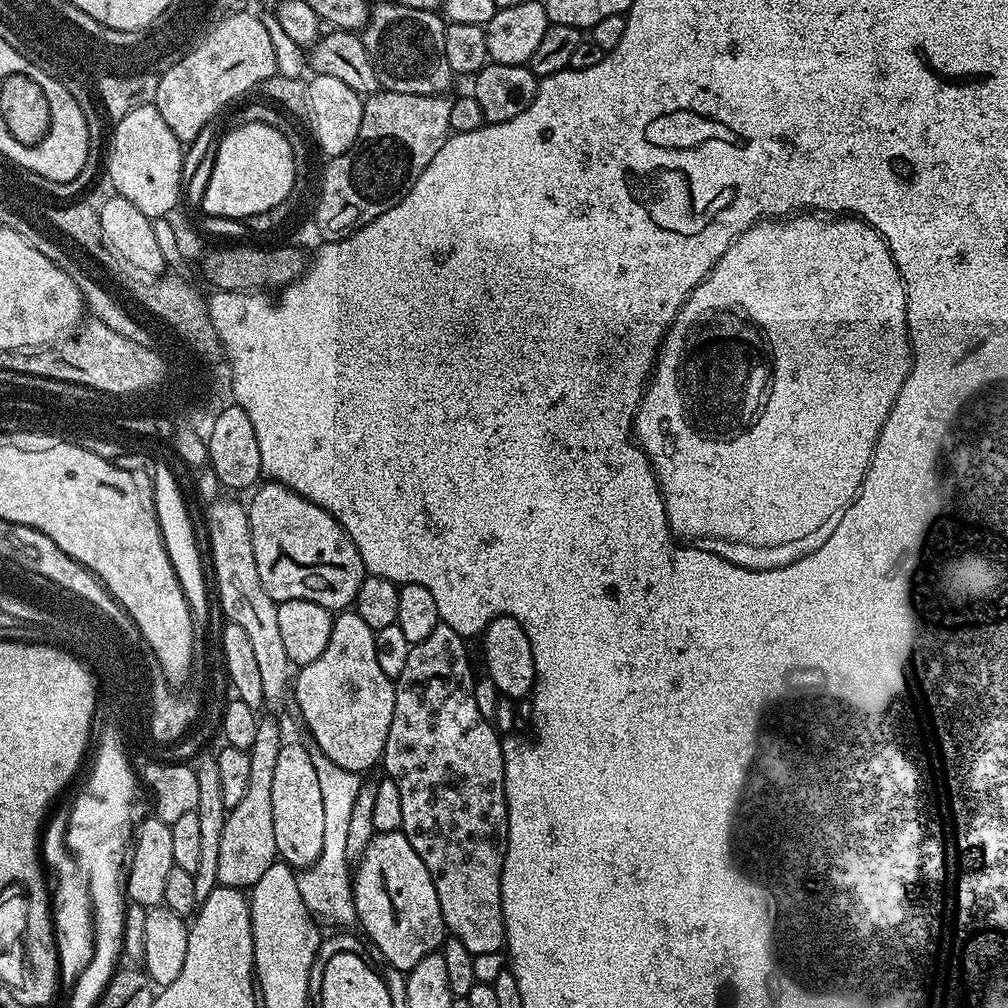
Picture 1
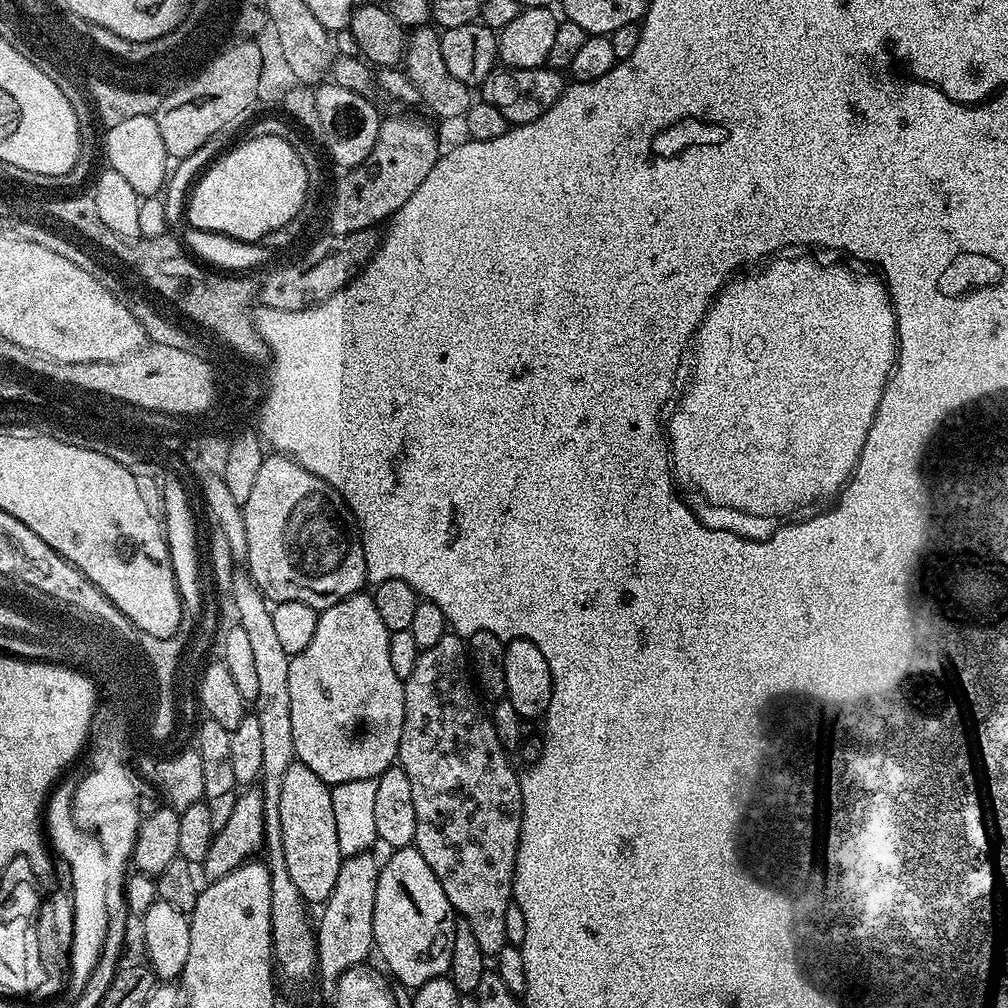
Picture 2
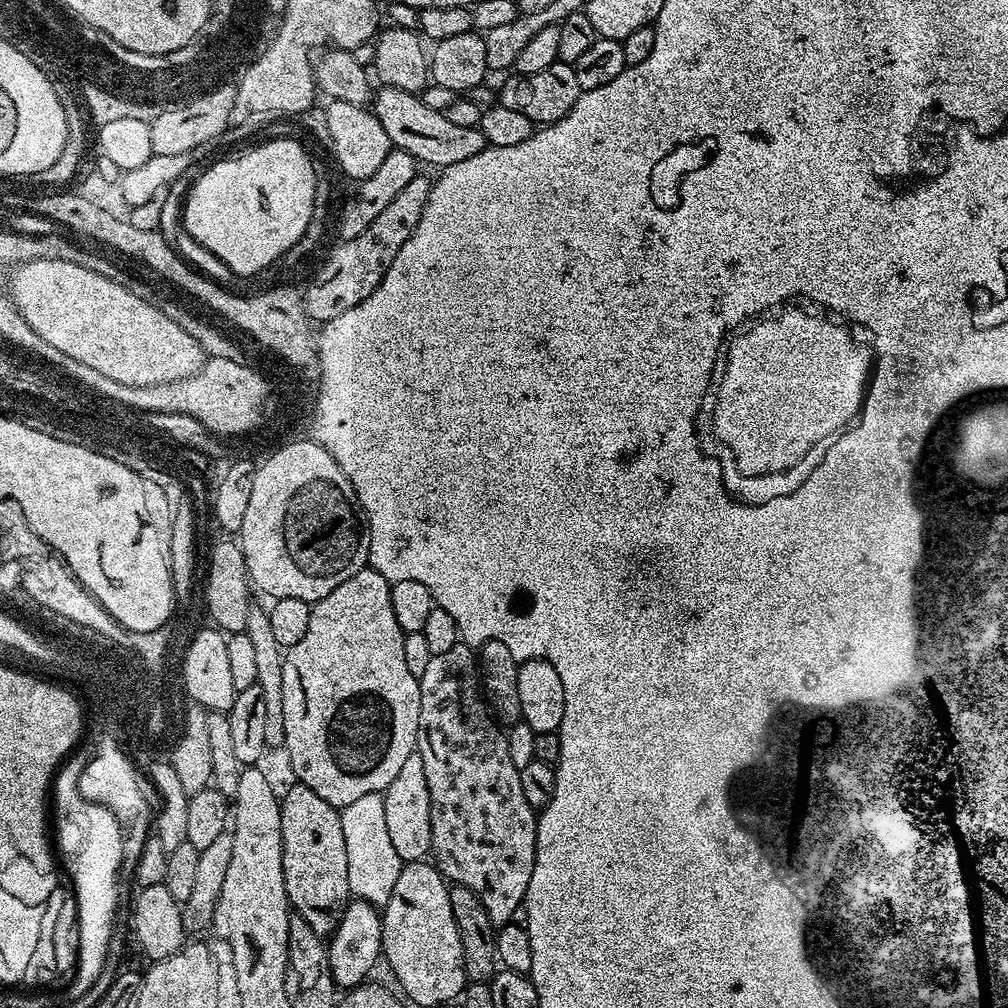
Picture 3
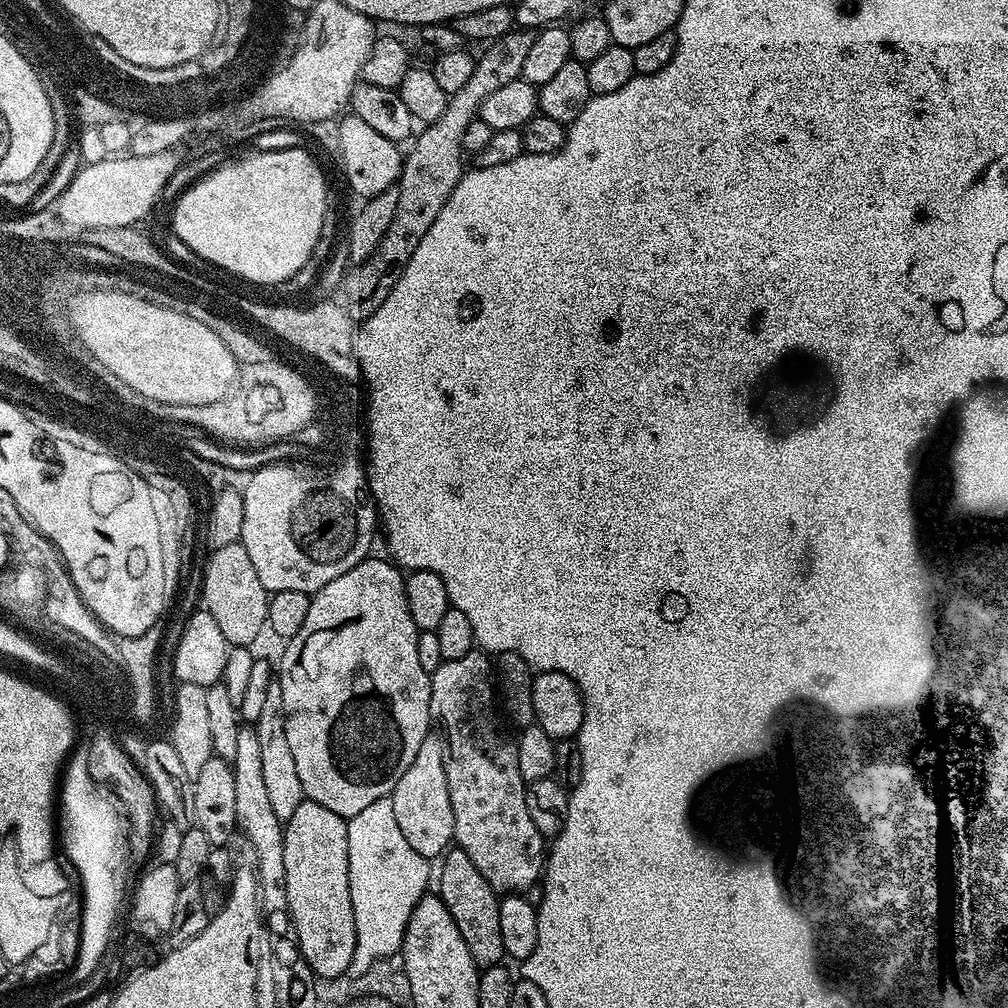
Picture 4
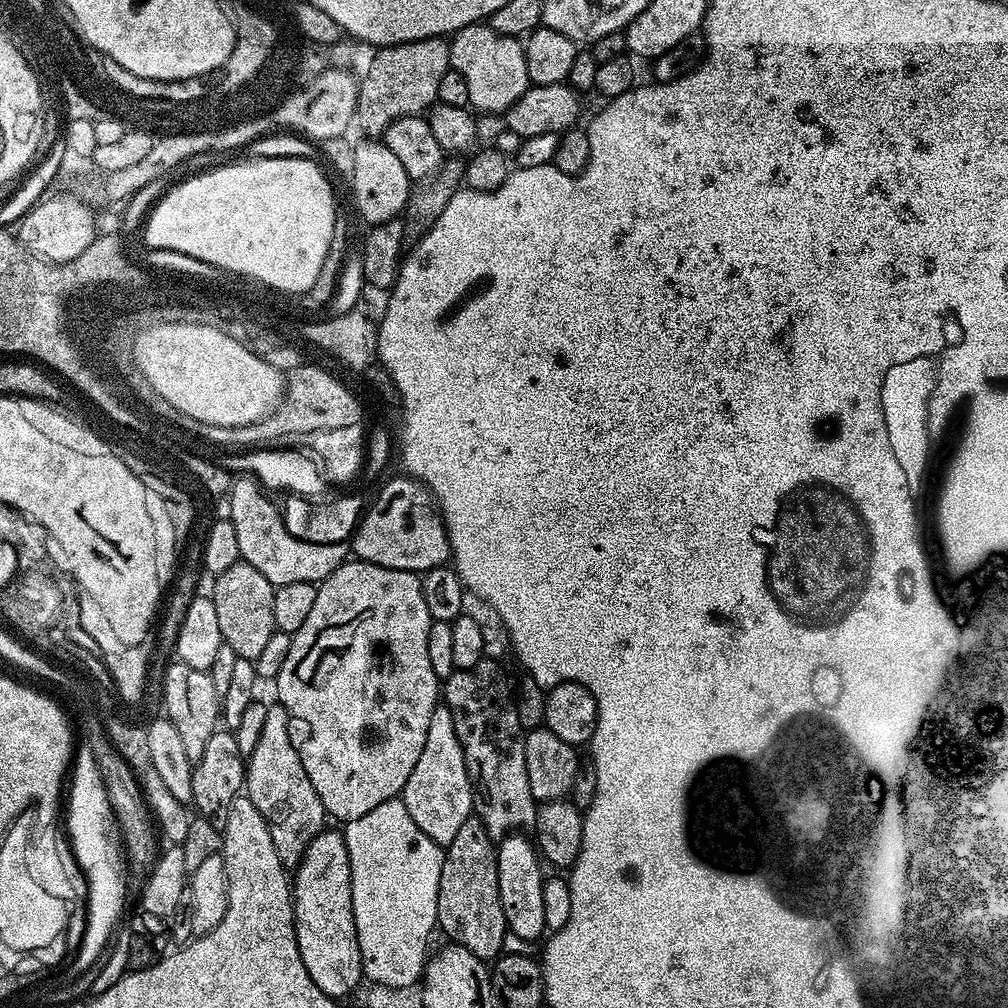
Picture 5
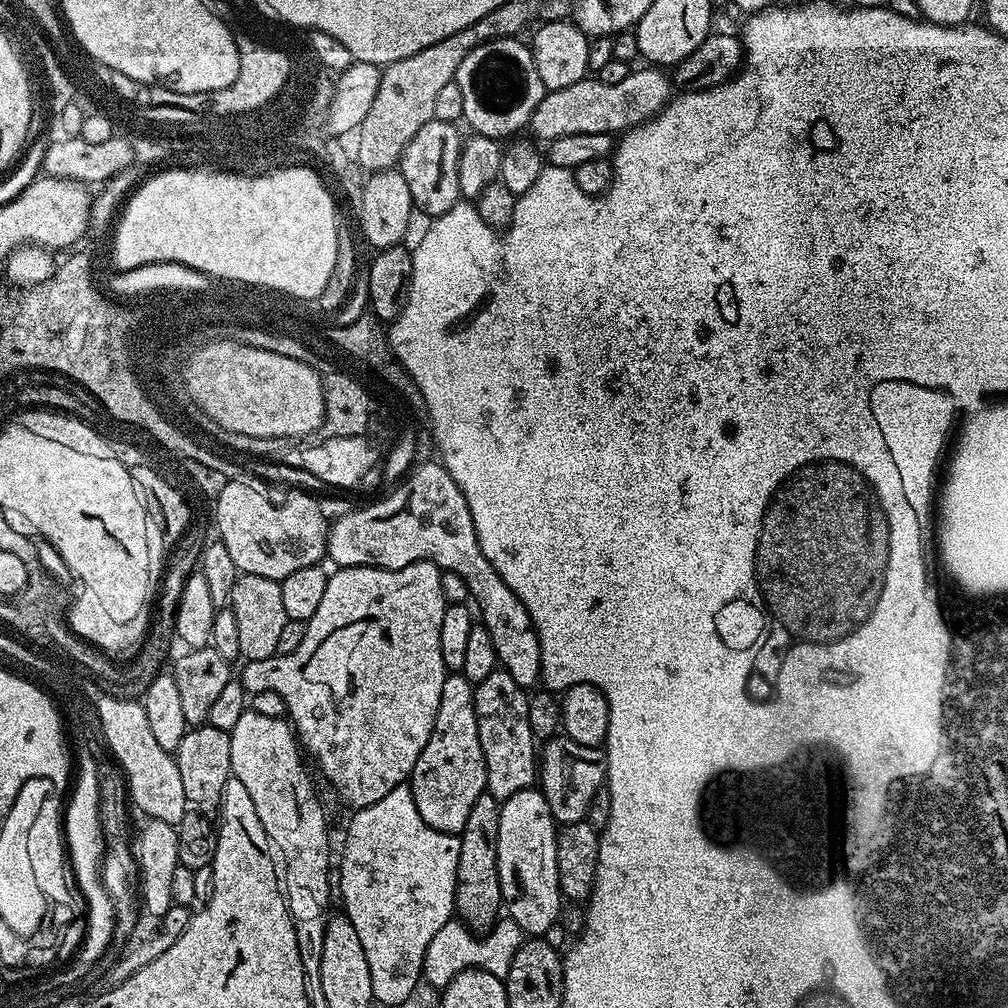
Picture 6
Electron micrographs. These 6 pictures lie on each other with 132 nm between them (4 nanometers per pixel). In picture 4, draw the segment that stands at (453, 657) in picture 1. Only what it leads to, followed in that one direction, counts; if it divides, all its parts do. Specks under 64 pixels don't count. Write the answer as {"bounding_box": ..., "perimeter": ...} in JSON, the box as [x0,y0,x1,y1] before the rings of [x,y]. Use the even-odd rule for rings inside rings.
{"bounding_box":[430,650,546,894],"perimeter":[[[473,650],[470,654],[462,654],[462,658],[446,660],[438,666],[438,670],[430,673],[432,681],[430,682],[430,714],[438,729],[439,735],[444,742],[444,765],[446,766],[446,782],[450,786],[450,802],[454,806],[454,844],[455,847],[461,848],[466,854],[470,854],[470,862],[482,870],[482,878],[490,882],[490,886],[498,894],[524,894],[541,883],[544,866],[546,863],[546,837],[539,832],[538,827],[530,816],[530,811],[526,808],[526,794],[524,793],[526,783],[519,773],[518,768],[518,748],[514,736],[504,729],[505,721],[498,711],[498,692],[494,687],[494,664],[483,651]]]}

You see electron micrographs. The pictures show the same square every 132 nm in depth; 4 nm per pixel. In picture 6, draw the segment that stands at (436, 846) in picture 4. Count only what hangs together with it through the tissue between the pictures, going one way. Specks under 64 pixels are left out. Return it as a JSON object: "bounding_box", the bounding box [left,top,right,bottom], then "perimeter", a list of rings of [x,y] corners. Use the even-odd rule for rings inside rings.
{"bounding_box":[410,674,488,834],"perimeter":[[[449,674],[442,682],[442,699],[434,718],[434,730],[426,750],[418,754],[418,762],[410,777],[414,806],[422,814],[422,822],[439,832],[458,834],[466,826],[466,817],[474,802],[488,787],[482,742],[478,742],[478,722],[474,714],[474,685],[463,674]]]}

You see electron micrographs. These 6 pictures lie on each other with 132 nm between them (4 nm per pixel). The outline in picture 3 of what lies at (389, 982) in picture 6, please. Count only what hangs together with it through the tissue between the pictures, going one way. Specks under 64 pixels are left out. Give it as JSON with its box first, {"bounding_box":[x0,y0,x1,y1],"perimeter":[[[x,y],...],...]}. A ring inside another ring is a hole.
{"bounding_box":[339,793,402,906],"perimeter":[[[381,793],[365,794],[362,798],[350,802],[350,806],[339,809],[342,822],[342,838],[346,838],[346,862],[348,863],[348,890],[353,897],[367,900],[375,906],[387,904],[394,890],[394,882],[398,882],[398,874],[402,862],[390,842],[390,833],[386,830],[386,806]]]}

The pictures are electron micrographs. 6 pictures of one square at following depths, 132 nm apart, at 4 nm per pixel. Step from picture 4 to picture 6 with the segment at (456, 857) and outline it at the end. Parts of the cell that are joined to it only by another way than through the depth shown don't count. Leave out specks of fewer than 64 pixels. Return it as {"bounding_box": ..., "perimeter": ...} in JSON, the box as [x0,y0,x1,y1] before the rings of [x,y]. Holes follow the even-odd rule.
{"bounding_box":[456,791,502,930],"perimeter":[[[484,791],[474,802],[474,807],[466,817],[466,826],[458,833],[458,874],[456,875],[456,911],[468,928],[488,930],[495,925],[502,912],[500,898],[500,879],[498,878],[498,818],[501,801]]]}

